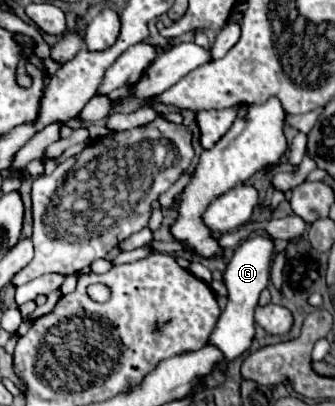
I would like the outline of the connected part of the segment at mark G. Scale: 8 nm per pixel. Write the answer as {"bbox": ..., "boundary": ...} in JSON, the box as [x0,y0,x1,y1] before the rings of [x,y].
{"bbox":[203,236,275,386],"boundary":[[[251,236],[229,258],[227,268],[223,272],[223,284],[227,288],[229,302],[227,302],[227,306],[225,306],[225,310],[223,310],[211,338],[209,338],[211,344],[217,344],[217,348],[221,348],[221,352],[225,356],[225,362],[221,362],[209,376],[205,376],[203,384],[221,386],[223,380],[225,380],[223,372],[225,372],[227,364],[233,358],[237,358],[239,354],[243,354],[251,346],[251,340],[255,336],[253,308],[257,306],[261,290],[267,288],[267,284],[269,284],[269,270],[271,270],[271,256],[273,254],[275,254],[275,244],[273,244],[271,238],[267,238],[267,236]]]}

